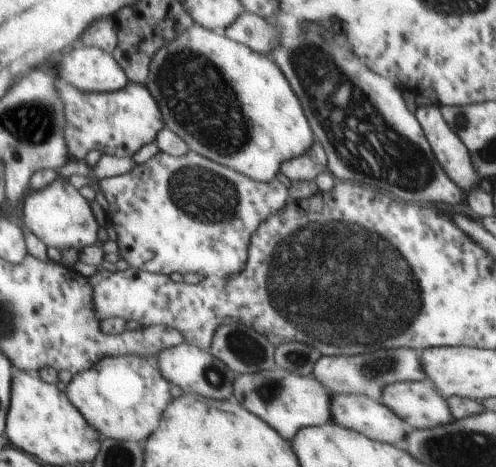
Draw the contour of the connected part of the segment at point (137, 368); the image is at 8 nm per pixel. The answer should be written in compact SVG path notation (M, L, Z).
M135 355L104 357L90 369L72 376L64 391L67 401L81 414L84 422L97 432L100 440L114 439L142 443L157 429L157 418L163 414L163 406L169 402L169 382L162 378L155 357L139 359Z

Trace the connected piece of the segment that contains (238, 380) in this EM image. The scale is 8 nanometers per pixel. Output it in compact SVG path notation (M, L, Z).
M273 368L262 372L235 375L232 381L232 397L250 414L263 418L269 426L275 426L282 438L287 442L297 436L300 430L330 423L331 394L317 379L297 375L281 368Z

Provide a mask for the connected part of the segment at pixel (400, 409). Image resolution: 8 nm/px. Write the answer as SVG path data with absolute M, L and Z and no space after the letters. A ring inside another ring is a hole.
M428 379L387 385L379 402L397 415L407 429L429 429L453 420L443 396Z

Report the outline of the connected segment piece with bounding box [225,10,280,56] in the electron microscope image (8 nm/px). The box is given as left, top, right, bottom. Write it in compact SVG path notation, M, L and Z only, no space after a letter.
M245 10L241 16L229 27L225 28L225 35L238 43L242 43L250 50L267 55L271 48L275 48L279 31L270 21L260 18Z

